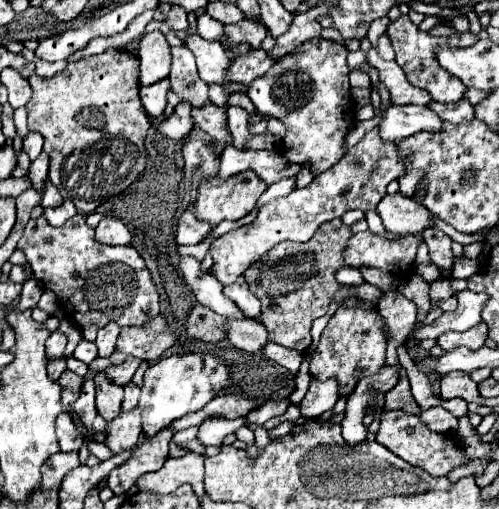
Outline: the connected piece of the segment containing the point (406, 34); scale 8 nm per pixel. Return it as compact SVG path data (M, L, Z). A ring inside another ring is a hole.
M401 16L399 20L395 20L395 22L389 24L387 36L391 38L393 50L395 50L395 54L397 54L397 64L403 68L407 80L409 80L413 86L417 86L417 88L421 88L421 90L427 90L435 102L449 104L449 102L461 100L461 96L465 94L467 88L465 88L465 86L461 84L461 80L457 80L455 76L445 74L445 70L437 64L433 52L435 52L435 46L439 46L439 44L443 44L443 42L447 42L447 44L451 44L451 46L469 46L469 44L473 44L477 38L475 38L471 32L461 34L461 38L433 38L433 36L429 36L427 32L417 30L417 26L409 20L409 16Z

